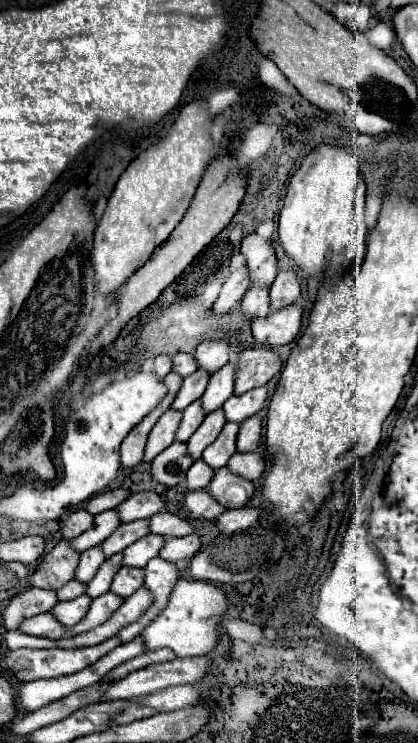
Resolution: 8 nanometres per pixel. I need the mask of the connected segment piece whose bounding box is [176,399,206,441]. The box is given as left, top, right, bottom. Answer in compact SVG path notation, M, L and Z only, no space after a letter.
M202 399L192 401L192 403L184 409L182 423L180 423L178 431L176 431L176 441L188 441L188 437L192 437L192 433L200 427L204 415L206 415L206 411L202 409Z

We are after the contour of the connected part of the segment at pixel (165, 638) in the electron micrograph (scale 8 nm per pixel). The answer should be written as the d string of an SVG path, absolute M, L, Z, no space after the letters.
M180 579L170 595L166 609L144 629L142 637L148 649L168 647L176 653L176 657L198 657L216 649L220 641L218 623L228 609L228 599L222 589L208 581Z

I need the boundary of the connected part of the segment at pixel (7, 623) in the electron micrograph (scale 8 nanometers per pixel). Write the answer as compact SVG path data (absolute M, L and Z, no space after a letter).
M30 587L24 593L16 595L10 601L10 605L4 609L4 613L2 613L2 625L6 629L18 629L24 619L30 619L30 617L34 617L38 613L46 613L56 603L58 603L56 591Z

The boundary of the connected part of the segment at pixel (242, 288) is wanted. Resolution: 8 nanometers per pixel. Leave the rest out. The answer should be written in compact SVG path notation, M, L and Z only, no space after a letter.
M240 267L238 271L234 271L226 283L222 285L222 291L212 307L214 313L222 315L222 313L228 313L246 293L246 289L250 287L250 277L248 277L248 269L246 267Z

